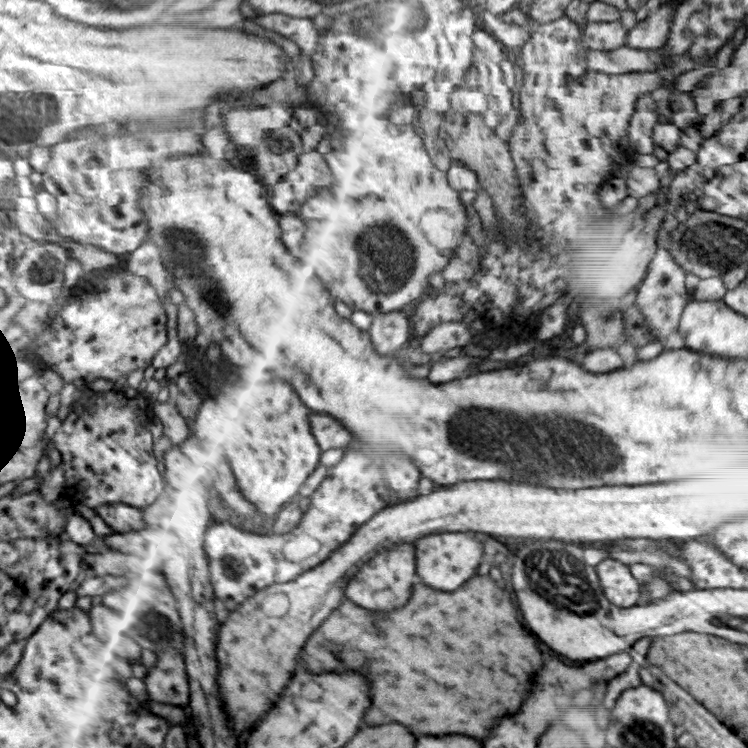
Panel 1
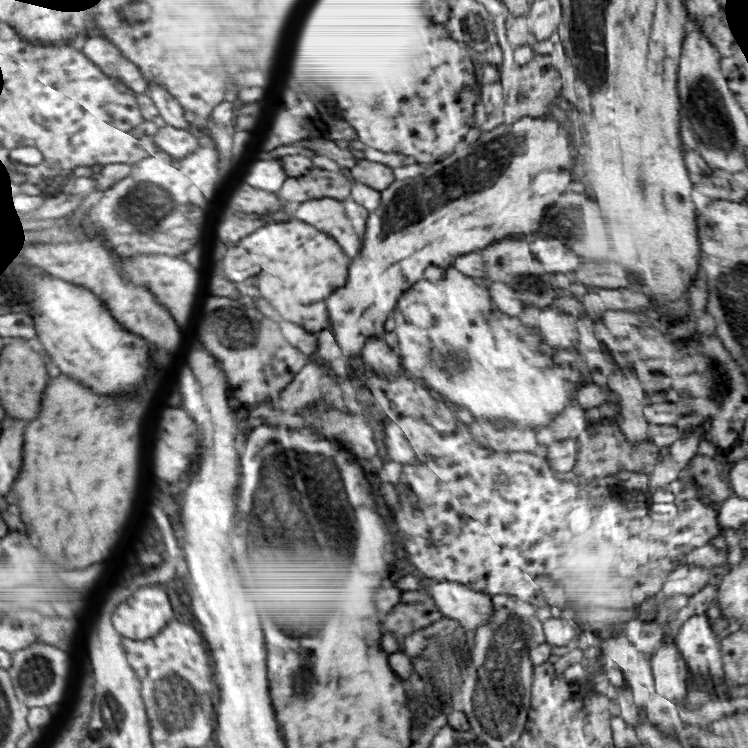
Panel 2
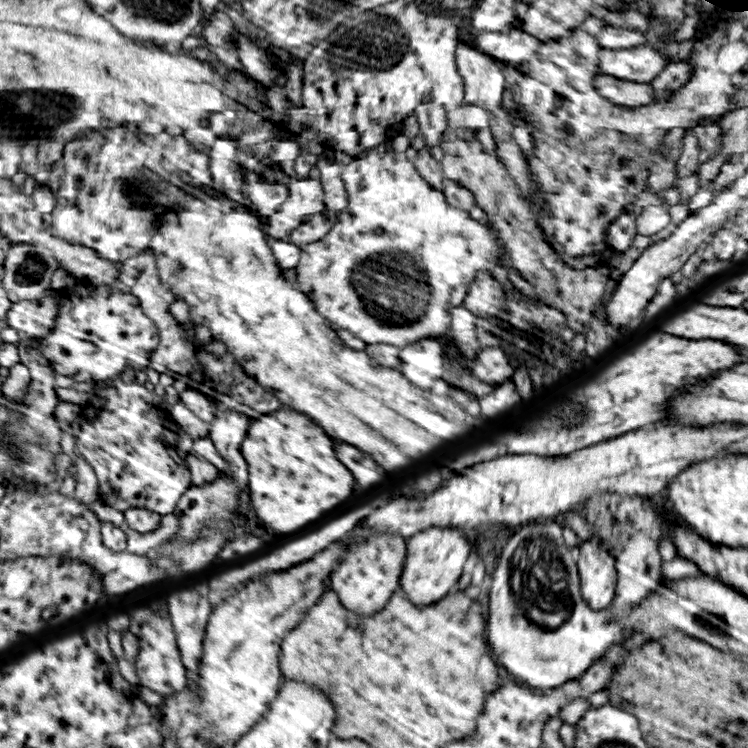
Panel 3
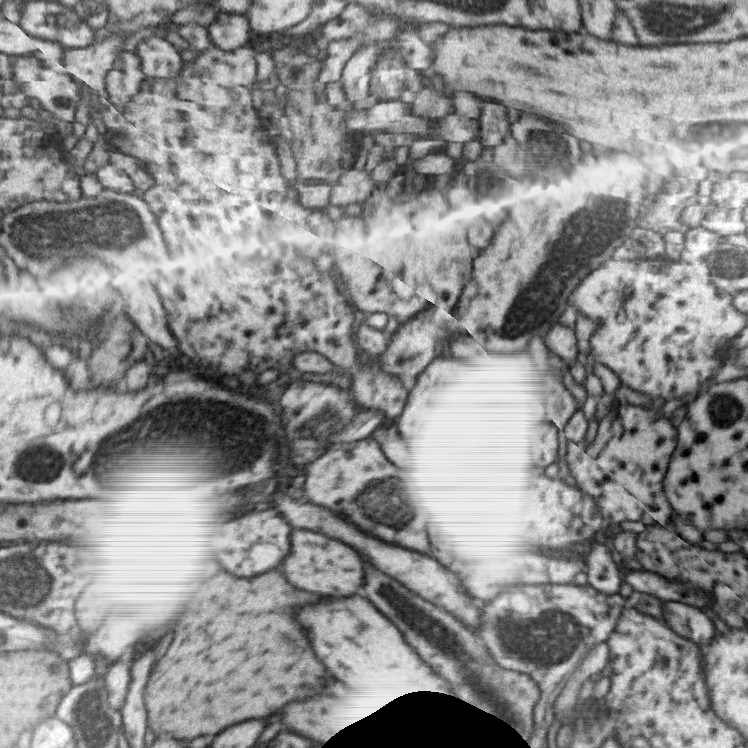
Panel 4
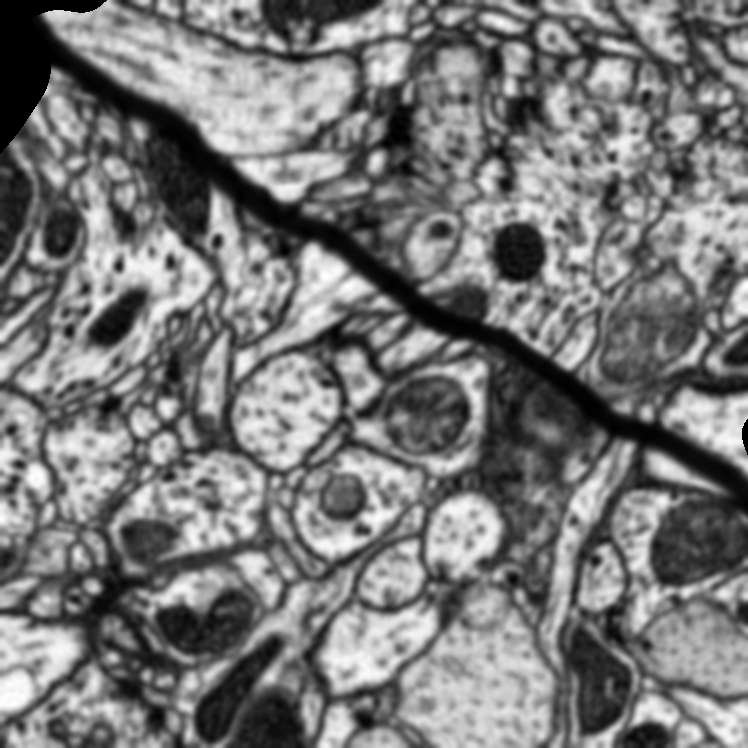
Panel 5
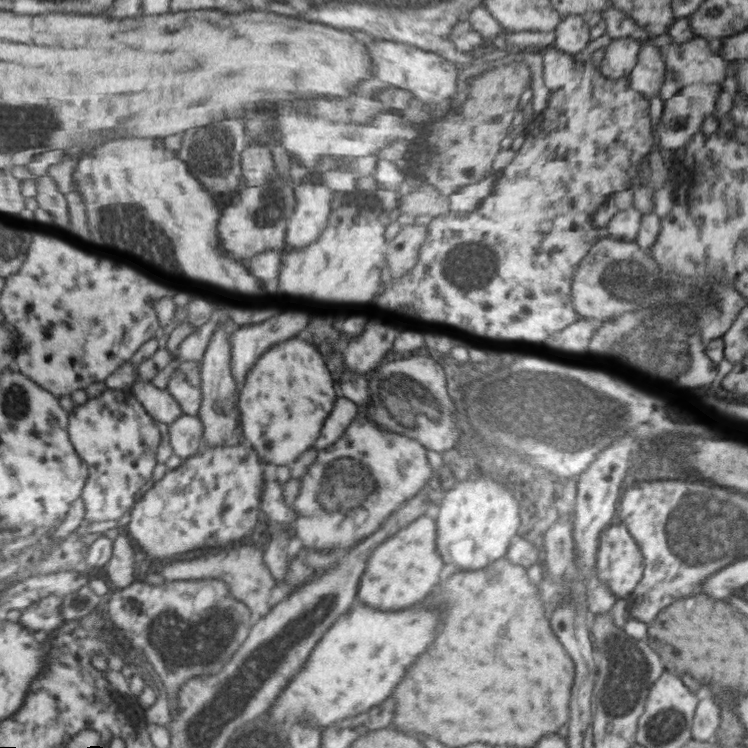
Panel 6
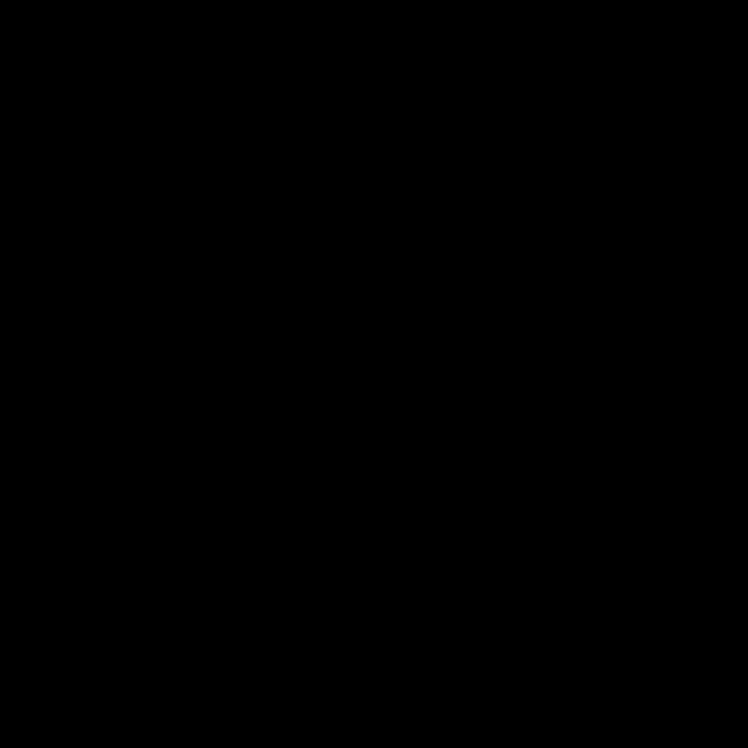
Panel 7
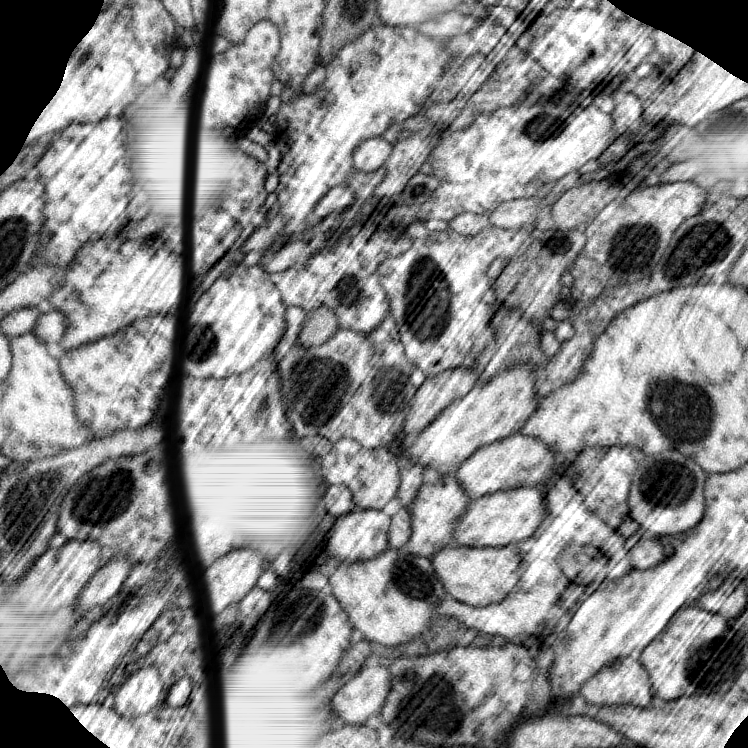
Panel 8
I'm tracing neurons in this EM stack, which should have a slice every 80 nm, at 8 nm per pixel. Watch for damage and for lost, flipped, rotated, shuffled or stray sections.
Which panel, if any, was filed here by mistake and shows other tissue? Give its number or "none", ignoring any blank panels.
8

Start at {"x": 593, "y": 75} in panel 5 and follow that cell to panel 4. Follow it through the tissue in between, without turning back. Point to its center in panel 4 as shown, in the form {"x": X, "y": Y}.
{"x": 160, "y": 58}

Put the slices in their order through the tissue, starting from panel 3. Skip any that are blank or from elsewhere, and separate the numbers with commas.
3, 1, 2, 4, 6, 5

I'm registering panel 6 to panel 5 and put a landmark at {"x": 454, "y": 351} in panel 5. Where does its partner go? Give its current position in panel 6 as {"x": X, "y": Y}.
{"x": 400, "y": 352}

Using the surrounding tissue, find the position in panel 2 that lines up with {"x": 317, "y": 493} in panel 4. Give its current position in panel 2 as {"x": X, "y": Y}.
{"x": 236, "y": 392}

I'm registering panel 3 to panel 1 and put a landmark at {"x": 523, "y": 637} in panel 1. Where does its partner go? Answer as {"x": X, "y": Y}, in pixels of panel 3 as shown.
{"x": 489, "y": 663}

